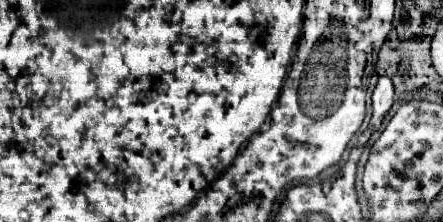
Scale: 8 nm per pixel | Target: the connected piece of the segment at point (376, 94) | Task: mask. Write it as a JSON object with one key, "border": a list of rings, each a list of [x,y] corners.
{"border":[[[383,76],[383,78],[379,78],[372,93],[373,113],[370,123],[374,129],[380,128],[383,116],[389,112],[391,106],[393,106],[393,82]]]}

